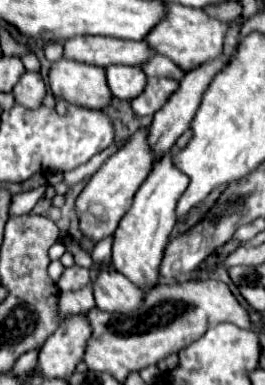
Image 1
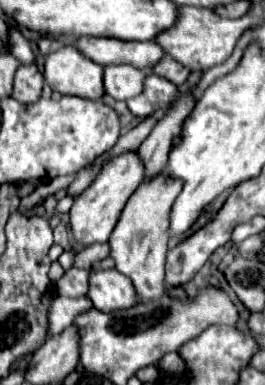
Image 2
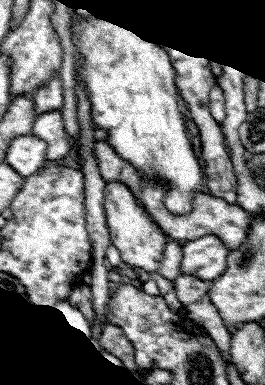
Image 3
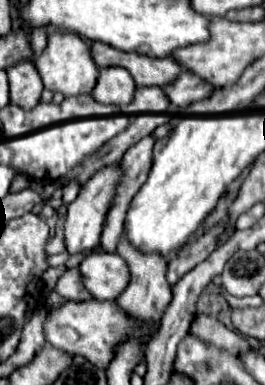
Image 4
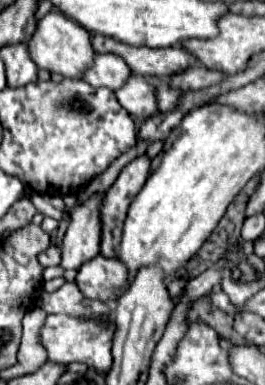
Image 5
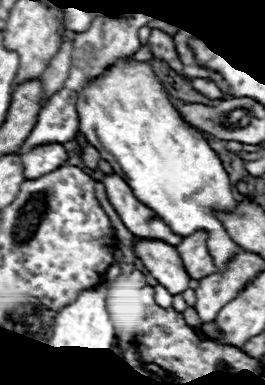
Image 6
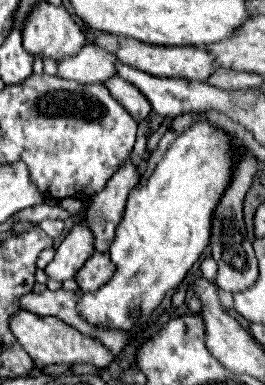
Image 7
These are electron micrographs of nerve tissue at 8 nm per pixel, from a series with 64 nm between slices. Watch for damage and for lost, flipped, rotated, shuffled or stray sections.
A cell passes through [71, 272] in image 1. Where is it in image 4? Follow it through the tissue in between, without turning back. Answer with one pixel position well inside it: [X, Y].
[71, 286]

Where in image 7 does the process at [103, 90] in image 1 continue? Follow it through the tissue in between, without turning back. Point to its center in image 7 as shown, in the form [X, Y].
[49, 32]

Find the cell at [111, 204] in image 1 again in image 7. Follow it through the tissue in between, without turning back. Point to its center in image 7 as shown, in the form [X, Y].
[72, 254]

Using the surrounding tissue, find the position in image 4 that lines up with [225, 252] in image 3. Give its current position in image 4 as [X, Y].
[121, 295]

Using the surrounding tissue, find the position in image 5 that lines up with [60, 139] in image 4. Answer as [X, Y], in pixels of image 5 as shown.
[62, 151]

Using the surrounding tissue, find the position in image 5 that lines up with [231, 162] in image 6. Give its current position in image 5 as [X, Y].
[196, 274]

